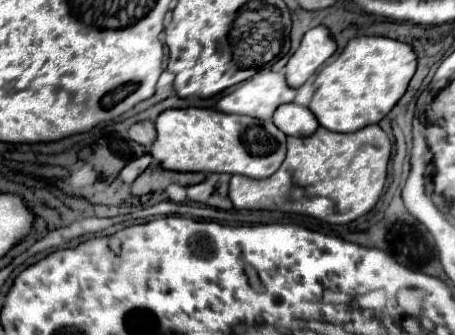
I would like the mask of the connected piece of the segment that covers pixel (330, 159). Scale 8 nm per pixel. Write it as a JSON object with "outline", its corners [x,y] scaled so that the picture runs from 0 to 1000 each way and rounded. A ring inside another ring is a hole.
{"outline":[[[831,370],[760,400],[725,394],[703,376],[695,400],[677,412],[633,406],[629,442],[629,478],[589,537],[510,525],[505,597],[519,627],[637,633],[723,669],[765,669],[826,615],[848,549],[862,460],[857,418]],[[723,594],[738,603],[738,621]]]}

